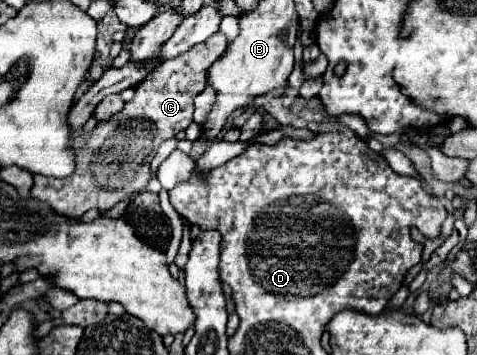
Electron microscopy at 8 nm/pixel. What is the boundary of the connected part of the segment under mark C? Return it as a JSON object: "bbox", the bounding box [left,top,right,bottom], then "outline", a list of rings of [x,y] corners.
{"bbox":[30,33,228,217],"outline":[[[214,33],[208,37],[208,41],[192,47],[188,53],[182,53],[180,57],[170,57],[164,61],[156,71],[152,71],[140,85],[136,85],[136,95],[132,101],[124,105],[116,117],[110,121],[104,121],[94,127],[88,143],[84,135],[76,137],[76,171],[66,177],[66,179],[56,179],[56,177],[46,177],[46,175],[34,175],[34,185],[30,189],[30,195],[46,201],[58,211],[60,215],[66,217],[82,217],[88,209],[112,209],[118,201],[122,201],[130,193],[138,193],[146,189],[150,181],[150,161],[156,155],[156,149],[160,147],[162,141],[176,137],[178,131],[184,131],[192,123],[192,113],[194,113],[194,97],[200,95],[206,89],[206,77],[204,69],[208,69],[228,47],[228,39],[224,33]]]}

